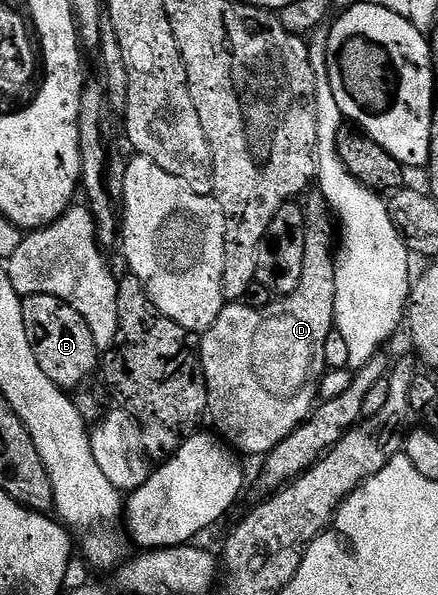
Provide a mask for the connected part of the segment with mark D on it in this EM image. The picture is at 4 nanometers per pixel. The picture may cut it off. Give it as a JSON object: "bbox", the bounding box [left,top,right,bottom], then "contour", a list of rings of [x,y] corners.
{"bbox":[197,191,337,456],"contour":[[[311,191],[306,194],[303,214],[307,228],[305,263],[301,266],[303,274],[297,291],[272,300],[263,309],[251,309],[244,303],[224,304],[221,315],[217,315],[213,327],[202,334],[200,341],[203,342],[197,345],[207,385],[209,421],[211,417],[214,432],[240,454],[266,456],[311,416],[320,400],[318,384],[327,369],[325,342],[335,329],[337,241],[331,238],[333,210],[322,193]]]}

